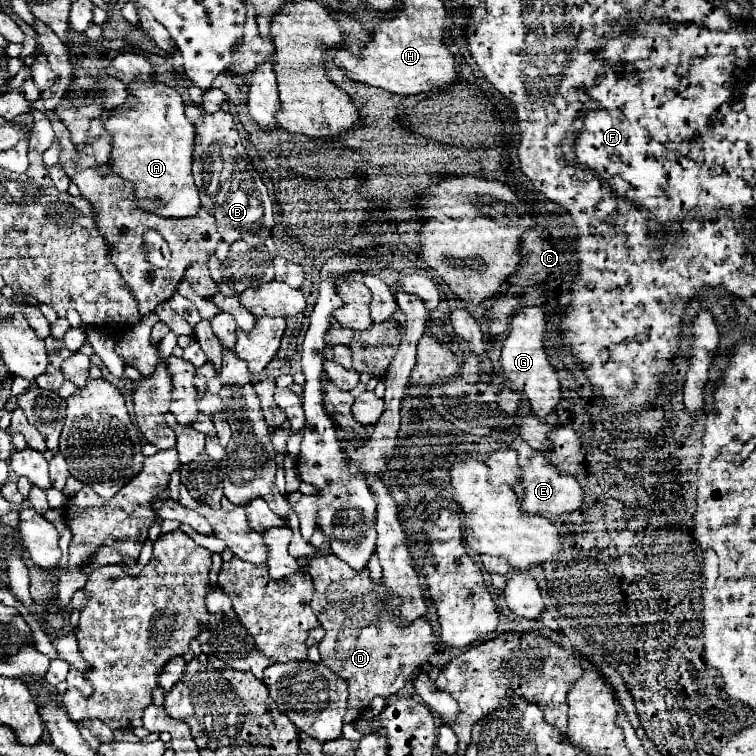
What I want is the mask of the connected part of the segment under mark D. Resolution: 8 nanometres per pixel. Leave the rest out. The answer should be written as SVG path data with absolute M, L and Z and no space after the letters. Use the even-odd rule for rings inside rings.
M329 554L313 558L307 572L315 586L311 608L319 624L327 630L317 646L321 662L339 678L347 680L349 704L345 722L355 722L375 696L389 698L401 690L405 682L413 678L417 668L431 654L439 652L441 640L435 636L427 618L415 620L409 628L399 628L389 616L379 616L375 604L371 604L367 592L363 592L363 588L367 588L363 582L369 578L369 570L355 572L349 564Z

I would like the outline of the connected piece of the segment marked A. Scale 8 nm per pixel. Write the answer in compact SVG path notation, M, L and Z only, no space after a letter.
M131 82L127 84L129 94L137 98L133 106L119 108L117 114L111 114L103 128L111 134L111 170L121 176L123 180L131 182L135 204L141 210L147 210L151 214L163 216L163 218L187 218L193 216L195 210L201 208L199 204L199 190L193 182L191 174L191 154L193 154L193 140L195 140L195 128L185 118L185 106L175 88L165 86L163 82Z

